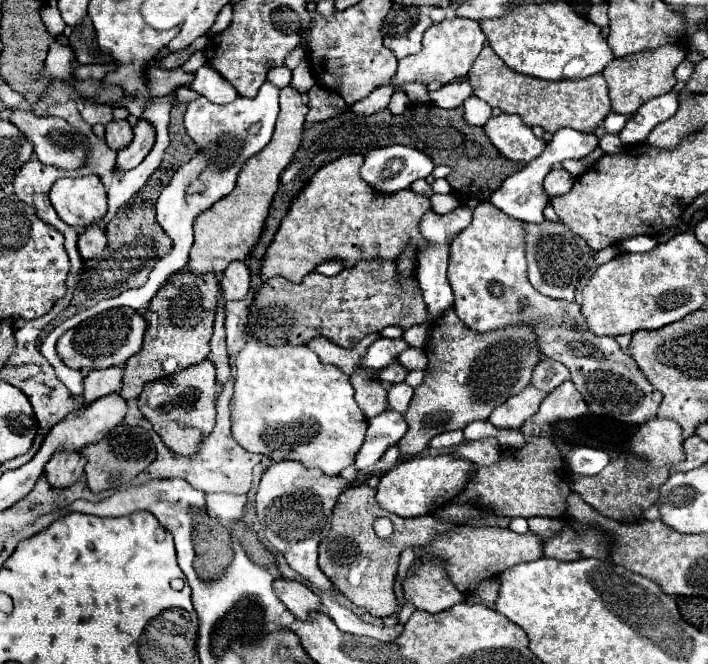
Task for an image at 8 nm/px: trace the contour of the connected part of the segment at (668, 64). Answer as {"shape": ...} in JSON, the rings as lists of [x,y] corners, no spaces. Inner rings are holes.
{"shape":[[[664,44],[656,50],[644,50],[638,54],[630,54],[626,58],[616,58],[610,62],[602,76],[608,82],[610,88],[610,100],[612,100],[612,112],[632,116],[646,100],[662,96],[670,92],[676,86],[676,68],[686,58],[684,48],[676,48],[676,44]]]}

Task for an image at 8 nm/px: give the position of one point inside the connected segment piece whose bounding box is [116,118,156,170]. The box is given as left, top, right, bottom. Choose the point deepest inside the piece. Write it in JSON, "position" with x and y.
{"position":[141,144]}

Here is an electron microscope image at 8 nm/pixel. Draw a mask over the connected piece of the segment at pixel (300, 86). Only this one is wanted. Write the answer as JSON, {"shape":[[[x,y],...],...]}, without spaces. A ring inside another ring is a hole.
{"shape":[[[302,60],[294,70],[292,70],[294,78],[292,78],[292,88],[298,90],[300,94],[306,94],[314,84],[316,84],[316,76],[308,64],[308,60]]]}

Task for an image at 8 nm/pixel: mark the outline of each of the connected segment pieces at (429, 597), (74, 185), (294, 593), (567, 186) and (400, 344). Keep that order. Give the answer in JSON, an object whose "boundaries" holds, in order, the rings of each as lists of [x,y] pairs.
{"boundaries":[[[[434,562],[414,564],[408,570],[402,588],[404,588],[404,596],[418,610],[432,612],[432,614],[464,602],[464,594],[452,586],[444,570]]],[[[96,174],[56,180],[50,202],[58,216],[76,230],[100,222],[106,214],[106,190]]],[[[278,578],[274,580],[274,592],[298,620],[308,622],[312,620],[310,612],[320,610],[320,598],[316,596],[316,592],[312,592],[304,584],[298,584],[286,578]]],[[[562,168],[560,170],[550,170],[546,180],[544,180],[544,188],[546,188],[546,194],[550,198],[570,192],[572,184],[574,184],[574,176],[570,172],[562,170]]],[[[380,338],[368,348],[368,352],[366,352],[364,360],[362,360],[362,366],[382,370],[390,362],[394,362],[406,348],[408,348],[408,342],[404,338],[396,338],[396,340]]]]}

